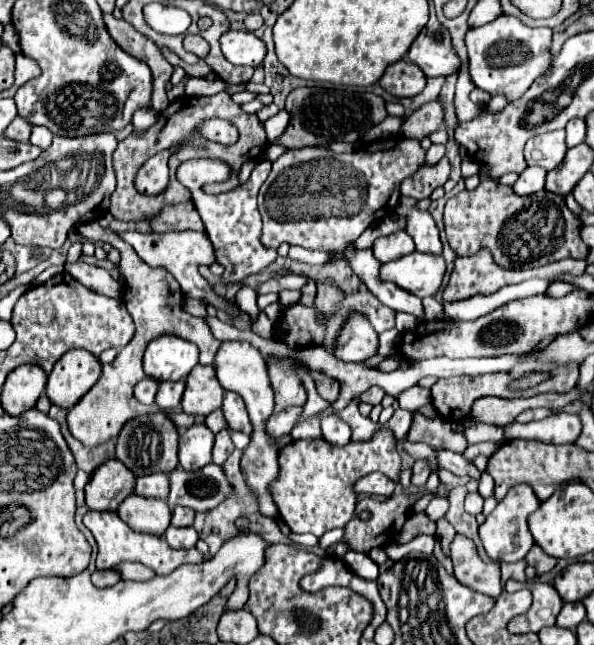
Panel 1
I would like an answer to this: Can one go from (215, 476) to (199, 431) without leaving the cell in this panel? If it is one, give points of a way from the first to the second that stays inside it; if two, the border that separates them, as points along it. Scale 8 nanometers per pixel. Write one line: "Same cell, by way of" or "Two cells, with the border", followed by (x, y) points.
Two cells, with the border (179, 467), (181, 469), (184, 469), (185, 471), (198, 471), (199, 469), (205, 467), (205, 465), (208, 465), (212, 462)

